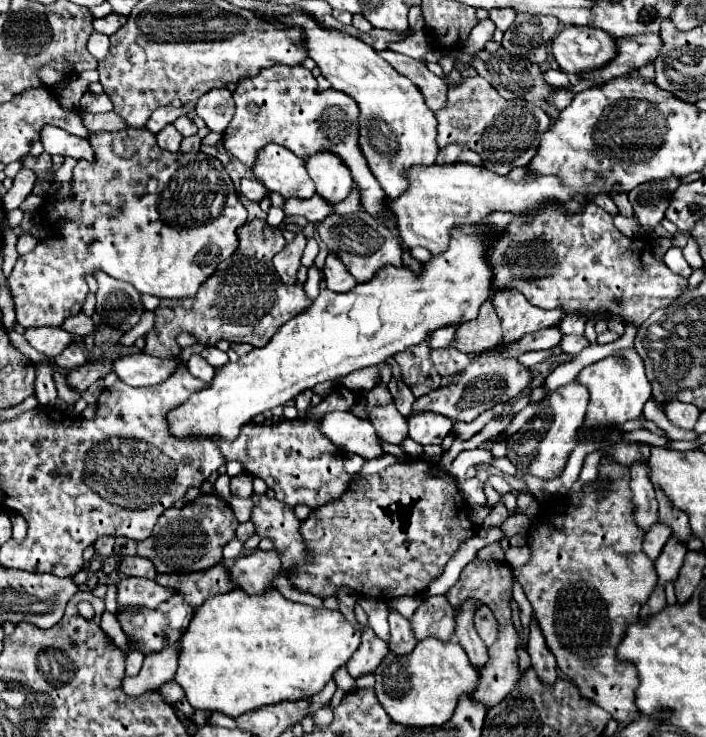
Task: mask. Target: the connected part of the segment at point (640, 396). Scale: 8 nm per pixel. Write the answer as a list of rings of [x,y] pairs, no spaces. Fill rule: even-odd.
[[[627,349],[627,355],[611,355],[587,365],[577,377],[589,389],[589,407],[585,423],[579,429],[581,435],[589,435],[603,425],[615,425],[633,421],[643,413],[643,405],[651,399],[651,383],[645,375],[645,363],[635,349]]]

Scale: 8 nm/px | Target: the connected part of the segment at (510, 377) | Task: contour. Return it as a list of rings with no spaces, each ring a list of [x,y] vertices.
[[[493,347],[485,355],[473,359],[471,365],[465,371],[457,373],[451,383],[435,389],[433,393],[427,393],[425,397],[419,397],[413,403],[413,411],[435,411],[453,421],[473,421],[489,407],[519,397],[523,389],[529,387],[531,379],[531,371],[525,365],[521,365],[517,359],[501,357],[499,349]]]

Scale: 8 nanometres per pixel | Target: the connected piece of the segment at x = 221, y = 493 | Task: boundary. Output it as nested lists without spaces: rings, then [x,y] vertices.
[[[227,474],[220,475],[215,482],[215,492],[219,497],[227,499],[231,495],[230,491],[231,478]]]

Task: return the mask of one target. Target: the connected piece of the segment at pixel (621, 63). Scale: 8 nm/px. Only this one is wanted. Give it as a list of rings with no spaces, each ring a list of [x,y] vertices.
[[[657,33],[653,35],[637,35],[637,37],[619,37],[617,41],[617,53],[613,61],[607,65],[593,69],[591,73],[581,73],[579,77],[585,81],[591,81],[595,85],[601,85],[613,77],[629,73],[633,67],[643,67],[647,61],[655,61],[657,53],[661,51],[661,37]]]

